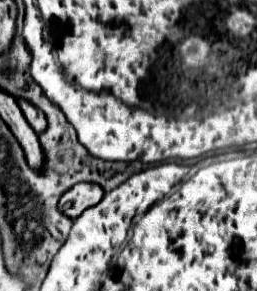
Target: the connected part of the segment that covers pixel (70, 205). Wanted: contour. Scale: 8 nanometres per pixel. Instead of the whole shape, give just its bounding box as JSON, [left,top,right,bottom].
[59,183,103,219]

